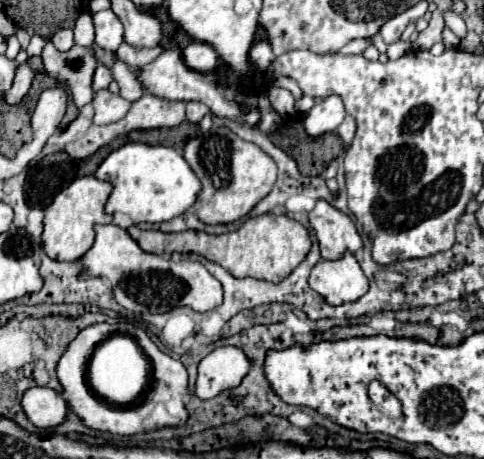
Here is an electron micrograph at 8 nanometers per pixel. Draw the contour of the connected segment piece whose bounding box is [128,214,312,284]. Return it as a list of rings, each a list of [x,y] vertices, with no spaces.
[[[262,214],[262,216],[248,218],[236,232],[228,232],[228,234],[220,234],[220,236],[212,236],[212,234],[196,232],[196,230],[186,230],[186,232],[178,232],[178,234],[168,234],[170,238],[166,242],[166,232],[140,230],[138,226],[130,226],[128,234],[138,242],[138,246],[144,252],[166,254],[166,248],[180,250],[180,252],[188,250],[188,252],[200,254],[200,256],[220,264],[236,278],[252,276],[252,278],[268,280],[274,284],[284,280],[306,258],[306,254],[312,246],[310,234],[300,222],[296,222],[288,216],[276,216],[276,214]]]

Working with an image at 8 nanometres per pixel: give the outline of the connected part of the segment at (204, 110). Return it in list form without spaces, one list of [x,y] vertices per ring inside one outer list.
[[[188,102],[186,104],[186,118],[194,124],[198,124],[204,118],[204,114],[208,114],[208,112],[210,112],[208,106],[202,102]]]

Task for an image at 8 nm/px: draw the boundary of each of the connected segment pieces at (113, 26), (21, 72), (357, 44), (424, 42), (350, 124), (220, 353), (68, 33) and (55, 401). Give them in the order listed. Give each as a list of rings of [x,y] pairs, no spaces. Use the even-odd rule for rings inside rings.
[[[100,10],[92,18],[96,26],[96,44],[104,50],[116,52],[124,42],[124,26],[118,16],[112,10]]]
[[[20,64],[16,68],[12,86],[4,92],[4,102],[6,104],[18,104],[26,96],[26,92],[30,90],[32,80],[34,80],[34,70],[28,64]]]
[[[364,38],[352,40],[348,46],[344,46],[344,48],[340,50],[340,54],[362,54],[368,44],[370,44],[370,40],[364,40]]]
[[[434,10],[432,20],[424,32],[412,42],[414,50],[430,50],[436,42],[442,42],[442,30],[444,30],[444,18],[440,10]]]
[[[346,116],[344,122],[338,126],[338,136],[340,136],[340,138],[344,140],[344,144],[348,146],[348,144],[352,142],[354,134],[356,134],[356,122],[354,122],[352,116]]]
[[[224,346],[210,352],[198,366],[195,394],[200,399],[211,399],[222,390],[234,388],[248,374],[250,362],[236,346]]]
[[[62,28],[58,30],[54,36],[52,36],[52,44],[60,50],[60,52],[66,52],[74,46],[74,32],[70,28]]]
[[[44,386],[28,388],[22,394],[20,406],[26,418],[38,428],[52,428],[62,424],[68,412],[68,404],[64,402],[64,396]]]

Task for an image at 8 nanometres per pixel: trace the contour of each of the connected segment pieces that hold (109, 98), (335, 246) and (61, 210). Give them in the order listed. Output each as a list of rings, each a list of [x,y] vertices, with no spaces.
[[[100,90],[96,92],[94,98],[94,124],[112,124],[118,122],[120,118],[124,118],[124,114],[128,112],[130,102],[120,98],[118,94],[112,94],[110,90]]]
[[[326,200],[316,202],[316,206],[308,212],[308,220],[314,228],[324,260],[336,260],[342,258],[342,254],[348,250],[356,252],[362,248],[362,238],[350,216]]]
[[[94,175],[76,178],[64,190],[60,190],[60,194],[56,194],[56,198],[44,208],[44,220],[42,220],[44,252],[50,258],[64,260],[64,262],[80,260],[92,248],[94,226],[112,222],[112,216],[104,212],[104,202],[108,200],[110,192],[112,192],[112,184],[98,180]]]

